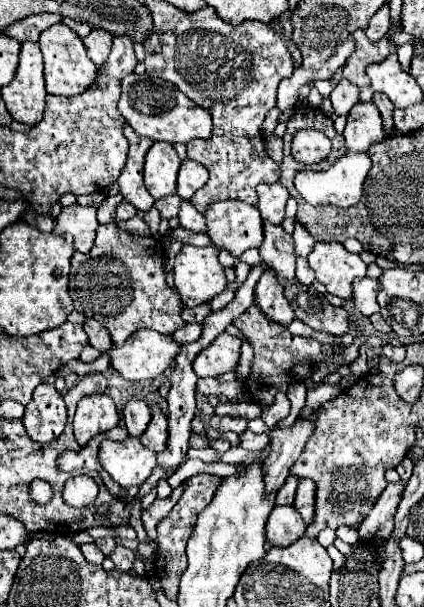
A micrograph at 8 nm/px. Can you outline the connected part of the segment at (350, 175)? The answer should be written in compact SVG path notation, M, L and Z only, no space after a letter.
M359 102L357 106L353 106L351 112L347 114L347 126L343 130L343 138L347 142L346 153L333 164L333 168L329 168L325 172L299 172L295 178L295 186L297 186L299 194L313 206L319 206L319 204L335 204L335 206L343 206L343 208L355 206L361 200L363 182L371 168L367 150L371 144L385 140L385 136L387 136L387 132L383 130L379 110L377 110L377 106L373 106L373 102L369 102L369 104Z

